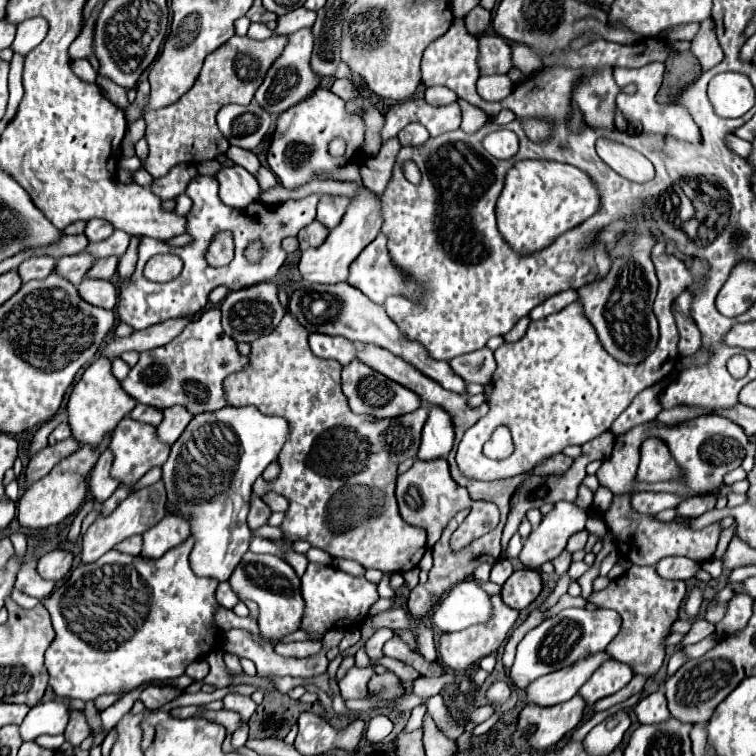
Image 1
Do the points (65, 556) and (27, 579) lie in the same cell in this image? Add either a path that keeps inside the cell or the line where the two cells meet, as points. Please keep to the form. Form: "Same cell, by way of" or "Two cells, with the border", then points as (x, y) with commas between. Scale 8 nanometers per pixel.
Two cells, with the border (37, 557), (37, 573), (43, 579), (54, 581), (56, 584)

